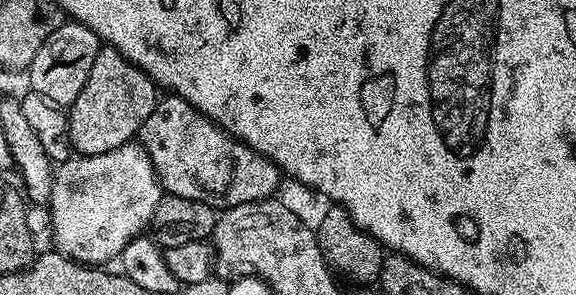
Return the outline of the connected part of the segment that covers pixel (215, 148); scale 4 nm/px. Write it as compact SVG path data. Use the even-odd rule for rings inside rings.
M165 95L158 100L155 111L143 123L139 143L147 151L166 194L195 199L218 211L239 203L268 201L283 182L283 174L274 161L237 141L182 97Z

